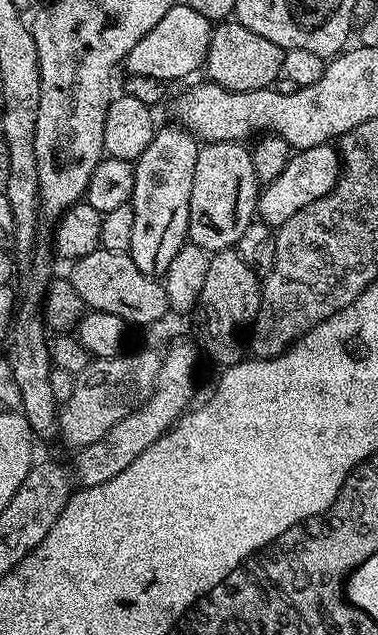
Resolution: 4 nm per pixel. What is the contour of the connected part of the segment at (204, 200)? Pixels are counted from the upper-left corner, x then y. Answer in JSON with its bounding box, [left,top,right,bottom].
[188,142,259,252]

